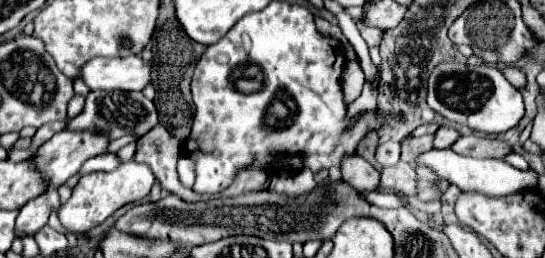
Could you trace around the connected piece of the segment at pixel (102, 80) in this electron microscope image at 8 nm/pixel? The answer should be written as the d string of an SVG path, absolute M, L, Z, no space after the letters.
M139 55L123 59L95 57L81 73L89 89L103 91L143 91L151 83L151 61L143 61Z

